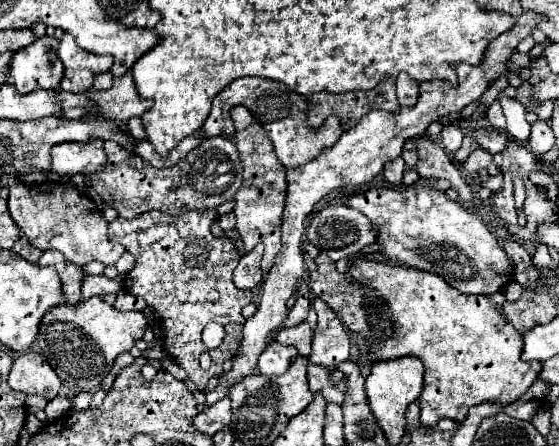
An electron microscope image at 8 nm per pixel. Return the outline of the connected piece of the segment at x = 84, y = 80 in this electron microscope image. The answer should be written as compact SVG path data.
M65 33L59 41L57 55L65 65L65 75L59 89L69 93L85 93L93 85L93 77L109 71L113 65L113 57L91 55L83 51L69 33Z

